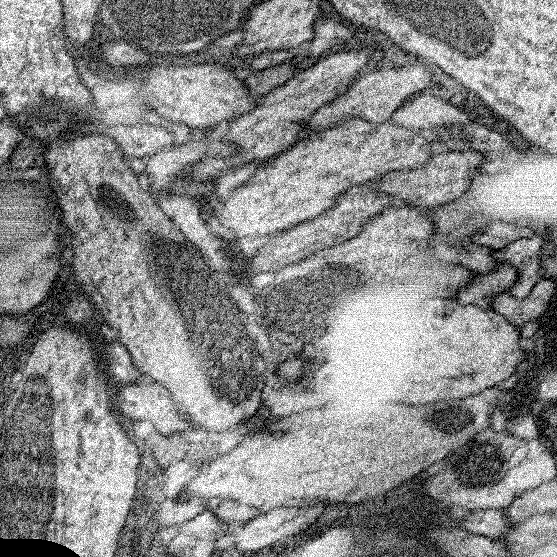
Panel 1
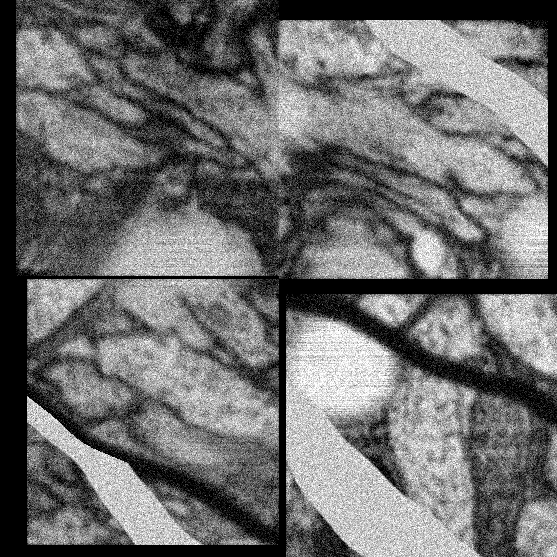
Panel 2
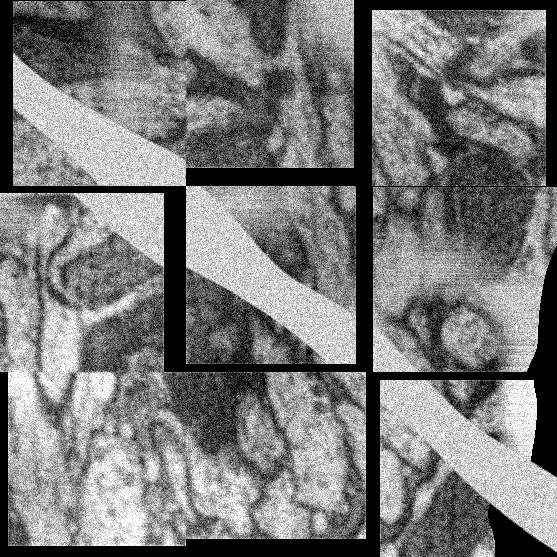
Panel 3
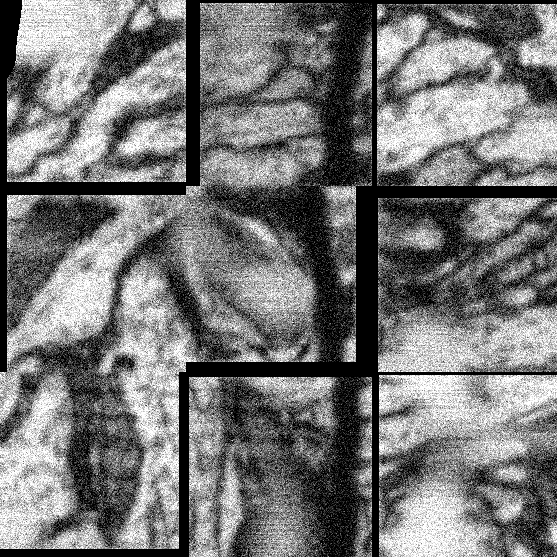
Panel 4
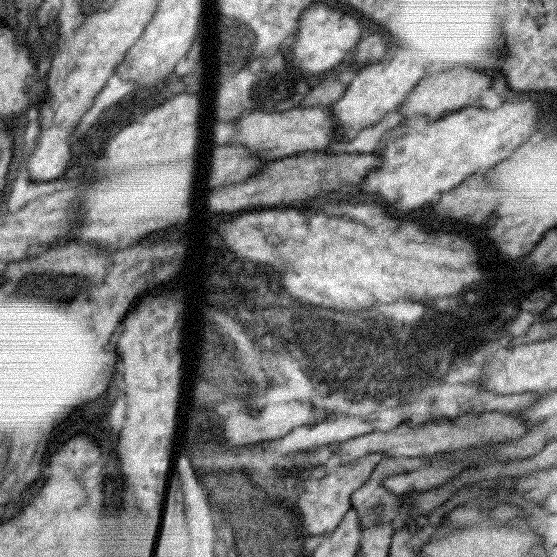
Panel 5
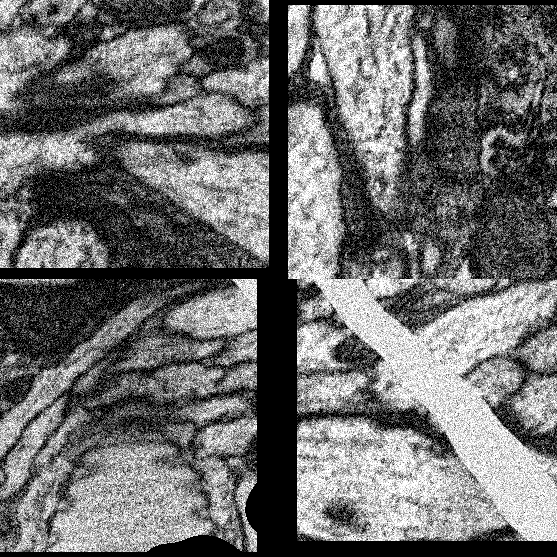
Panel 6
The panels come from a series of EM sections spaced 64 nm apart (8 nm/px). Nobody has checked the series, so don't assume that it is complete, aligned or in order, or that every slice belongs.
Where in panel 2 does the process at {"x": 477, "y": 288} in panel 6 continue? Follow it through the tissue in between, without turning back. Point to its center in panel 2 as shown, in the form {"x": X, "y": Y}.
{"x": 159, "y": 309}

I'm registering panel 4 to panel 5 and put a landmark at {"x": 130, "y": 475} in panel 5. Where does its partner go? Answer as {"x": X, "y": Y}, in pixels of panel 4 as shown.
{"x": 113, "y": 396}

